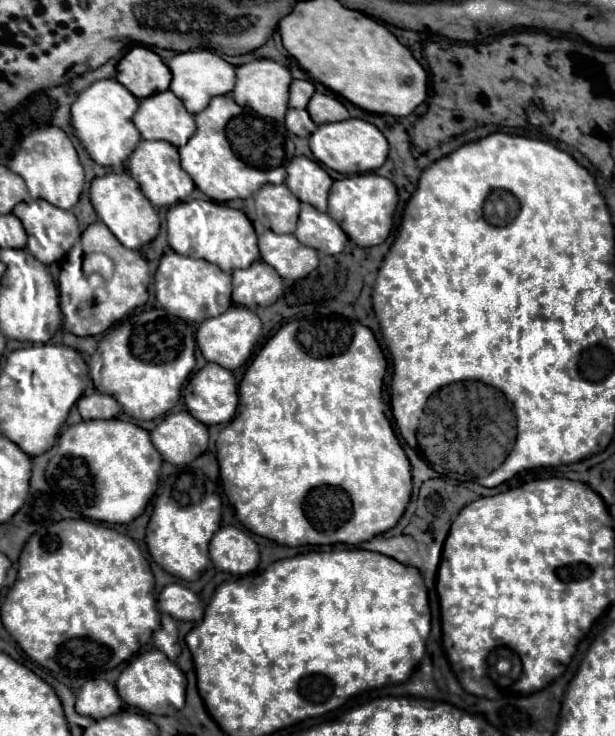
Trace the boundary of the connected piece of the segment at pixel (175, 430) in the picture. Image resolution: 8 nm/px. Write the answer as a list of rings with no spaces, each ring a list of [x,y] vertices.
[[[187,410],[167,414],[151,432],[151,442],[163,460],[185,466],[207,450],[207,426],[195,420]]]

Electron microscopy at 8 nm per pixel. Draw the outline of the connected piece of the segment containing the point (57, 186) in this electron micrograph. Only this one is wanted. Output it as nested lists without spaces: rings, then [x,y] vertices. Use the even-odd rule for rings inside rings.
[[[43,126],[43,128],[31,130],[23,138],[23,144],[19,144],[19,152],[15,152],[9,164],[7,162],[1,166],[7,166],[11,168],[11,172],[19,174],[25,180],[29,194],[33,198],[43,198],[49,204],[63,210],[69,210],[71,206],[75,206],[83,190],[83,166],[77,158],[77,152],[69,136],[57,126]]]

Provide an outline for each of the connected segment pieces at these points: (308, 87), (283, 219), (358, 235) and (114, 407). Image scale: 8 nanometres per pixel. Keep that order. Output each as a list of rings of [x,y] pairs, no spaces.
[[[293,80],[291,90],[289,90],[289,96],[291,96],[289,106],[291,108],[305,108],[307,102],[311,100],[313,92],[315,92],[313,82],[309,82],[309,80]]]
[[[265,184],[255,194],[255,206],[267,216],[269,228],[277,234],[295,232],[301,202],[285,184]]]
[[[355,174],[343,180],[333,182],[329,192],[329,210],[327,214],[339,222],[343,232],[357,244],[357,246],[377,246],[383,244],[393,228],[393,214],[397,208],[399,196],[397,188],[391,180],[379,176],[379,174]]]
[[[91,394],[91,396],[81,396],[77,402],[79,414],[83,420],[99,420],[99,418],[115,418],[121,410],[115,398],[107,394]]]

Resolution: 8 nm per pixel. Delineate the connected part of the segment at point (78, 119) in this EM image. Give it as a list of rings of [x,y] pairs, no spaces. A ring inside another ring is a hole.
[[[97,80],[79,94],[71,106],[71,122],[77,138],[89,152],[89,156],[101,166],[121,166],[141,140],[139,130],[133,124],[133,114],[139,108],[139,100],[117,80]]]

